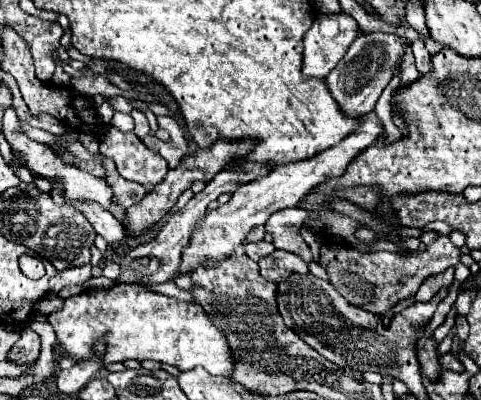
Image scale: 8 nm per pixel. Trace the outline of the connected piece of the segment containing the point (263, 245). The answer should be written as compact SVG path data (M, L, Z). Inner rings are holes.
M261 241L261 243L245 243L245 253L253 259L253 261L259 261L267 255L271 255L275 251L273 243L267 243L267 241Z

